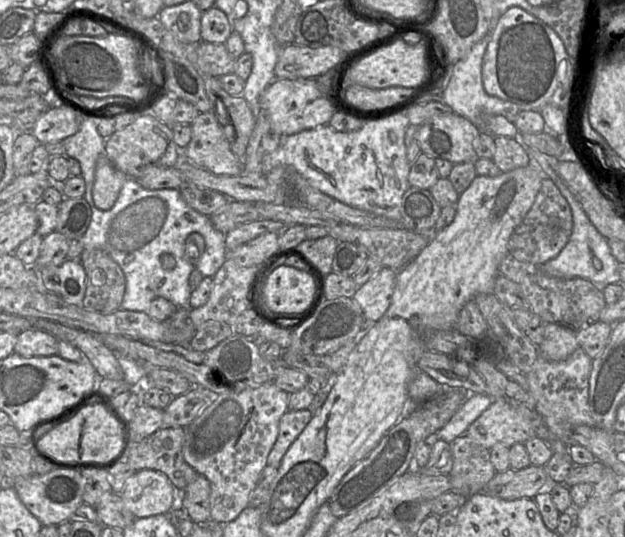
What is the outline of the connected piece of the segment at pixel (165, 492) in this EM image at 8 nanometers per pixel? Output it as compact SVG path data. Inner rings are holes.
M142 469L126 480L120 495L126 508L139 519L168 514L173 509L176 488L164 473Z

